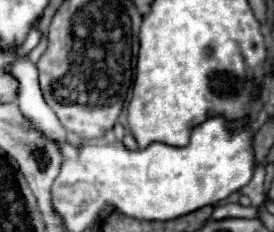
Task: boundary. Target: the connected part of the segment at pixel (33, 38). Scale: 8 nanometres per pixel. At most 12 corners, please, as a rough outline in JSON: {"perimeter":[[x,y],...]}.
{"perimeter":[[34,24],[18,54],[28,54],[38,42],[40,32]]}

